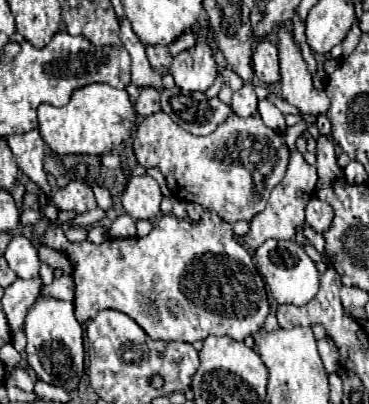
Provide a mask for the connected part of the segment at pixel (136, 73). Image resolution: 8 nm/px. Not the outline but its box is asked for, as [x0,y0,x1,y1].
[121,19,163,91]

